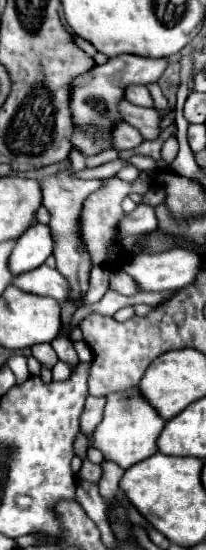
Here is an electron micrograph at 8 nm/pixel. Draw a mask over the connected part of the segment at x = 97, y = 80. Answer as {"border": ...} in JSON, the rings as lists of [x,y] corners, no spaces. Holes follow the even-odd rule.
{"border":[[[120,54],[110,58],[102,66],[94,66],[86,74],[80,74],[70,86],[70,112],[72,112],[72,148],[80,150],[84,156],[96,156],[102,150],[112,150],[110,146],[110,130],[122,122],[118,112],[118,102],[124,96],[124,90],[132,84],[152,84],[158,82],[162,72],[166,70],[166,58],[142,58],[134,54]],[[88,128],[96,128],[96,134],[86,134]]]}

